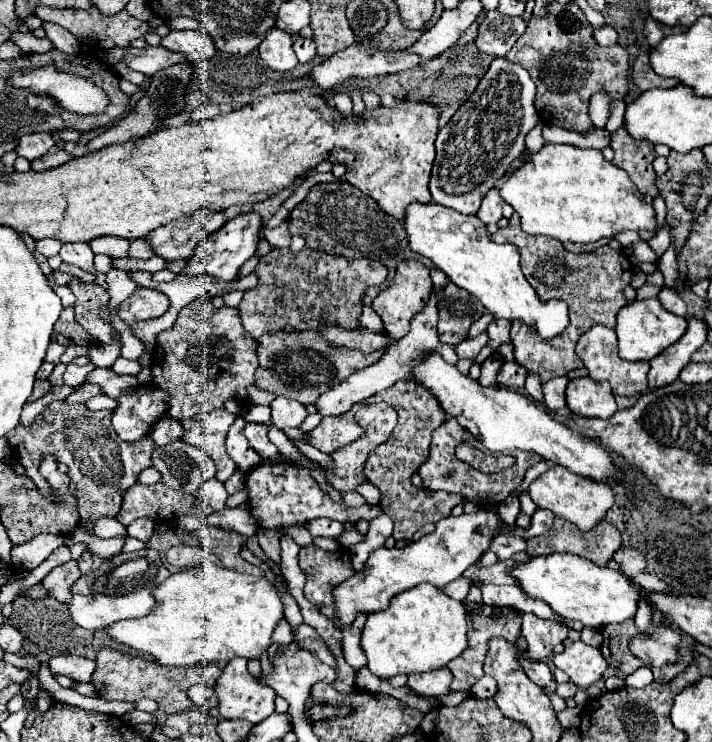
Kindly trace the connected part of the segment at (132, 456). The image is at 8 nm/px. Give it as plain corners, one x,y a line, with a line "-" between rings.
65,400
51,402
29,428
17,426
7,434
9,446
17,450
21,464
27,470
27,476
36,486
43,488
43,476
39,474
39,462
45,456
53,456
59,462
67,464
71,482
77,484
77,510
81,520
95,522
101,516
117,516
121,508
121,498
127,488
131,488
139,472
143,468
153,466
151,452
155,450
155,442
147,434
147,438
139,438
139,442
123,442
115,438
115,430
111,426
111,410
93,412
85,404
83,406
67,406

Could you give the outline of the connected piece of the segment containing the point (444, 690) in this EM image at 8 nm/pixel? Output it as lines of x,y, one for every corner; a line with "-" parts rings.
439,668
439,670
431,670
423,674
409,674
407,686
415,690
417,694
429,694
429,696
449,694
451,672
447,668

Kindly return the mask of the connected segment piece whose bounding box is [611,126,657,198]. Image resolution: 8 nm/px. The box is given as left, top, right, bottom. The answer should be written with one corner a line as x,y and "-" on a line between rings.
621,126
617,132
611,134
611,148
615,152
615,158
611,162
629,174
629,178
641,190
641,194
651,194
655,198
655,146
645,140
635,142
633,138
629,138
625,126

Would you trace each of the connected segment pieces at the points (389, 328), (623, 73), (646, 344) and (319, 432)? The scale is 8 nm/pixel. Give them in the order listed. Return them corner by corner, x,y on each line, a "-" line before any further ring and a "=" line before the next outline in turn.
405,260
397,266
395,278
391,280
391,286
387,290
383,290
375,300
373,300
373,310
381,316
383,324
385,324
385,332
399,340
407,334
411,318
423,310
423,306
427,304
429,296
433,290
433,282
429,276
429,268
423,266
419,260
=
551,2
547,16
531,16
525,34
505,56
509,62
527,68
537,84
535,108
545,124
553,124
573,132
593,128
589,120
589,100
597,92
607,92
615,100
627,94
627,50
621,46
601,48
593,38
593,28
577,8
577,4
=
657,298
633,300
627,302
617,314
617,338
619,338
619,356
623,360
651,360
661,354
665,348
675,344
687,330
687,320
667,312
=
341,414
341,416
329,416
319,422
317,428
307,432
307,444
315,446
317,450
331,454
333,450
339,450
353,440
361,438
359,426
353,422
353,414

